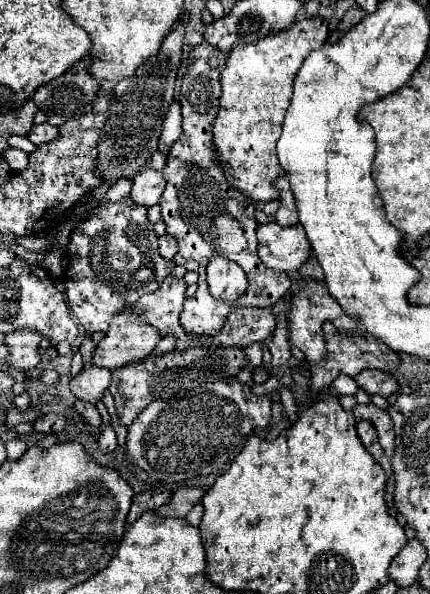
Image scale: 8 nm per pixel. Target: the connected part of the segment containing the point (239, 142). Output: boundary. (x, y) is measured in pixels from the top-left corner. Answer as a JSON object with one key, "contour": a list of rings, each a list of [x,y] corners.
{"contour":[[[312,16],[312,18],[304,18],[304,20],[294,22],[286,30],[272,32],[254,44],[234,46],[228,60],[226,60],[226,66],[222,70],[220,112],[218,112],[214,128],[212,128],[214,146],[220,154],[220,162],[224,166],[228,182],[232,182],[232,186],[240,188],[246,196],[250,196],[258,204],[264,204],[268,200],[278,198],[278,190],[274,188],[274,180],[284,176],[284,170],[276,158],[276,142],[280,138],[284,112],[290,104],[292,82],[294,82],[294,76],[300,70],[304,58],[312,50],[322,48],[326,44],[326,38],[328,38],[328,22],[320,16]]]}

